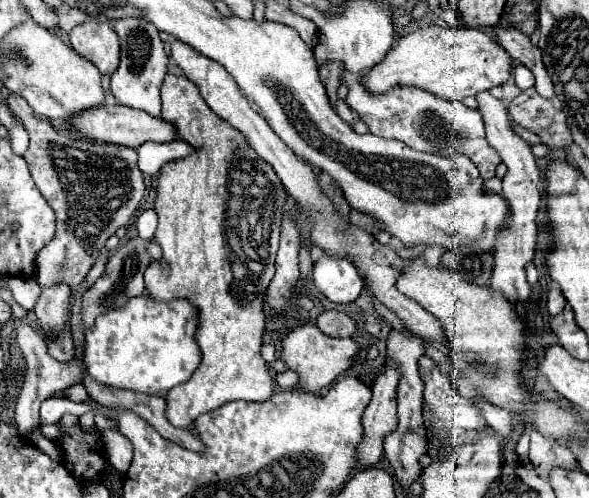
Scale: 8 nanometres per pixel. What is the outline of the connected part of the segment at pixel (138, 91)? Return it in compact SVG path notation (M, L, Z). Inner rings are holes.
M125 17L117 19L113 29L119 35L121 43L121 63L119 69L111 75L111 95L117 99L119 105L143 109L149 115L159 117L161 115L159 87L161 87L161 77L165 77L169 69L169 57L165 53L163 41L159 39L157 27L141 17Z

